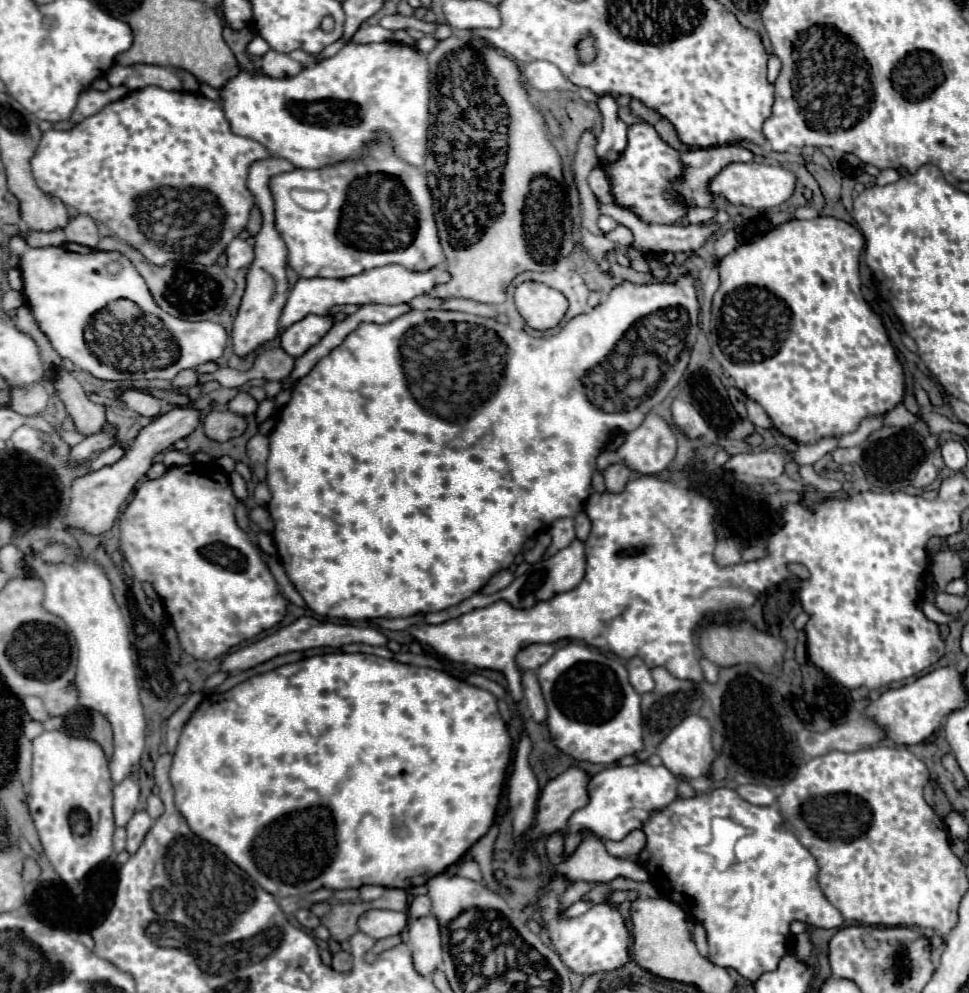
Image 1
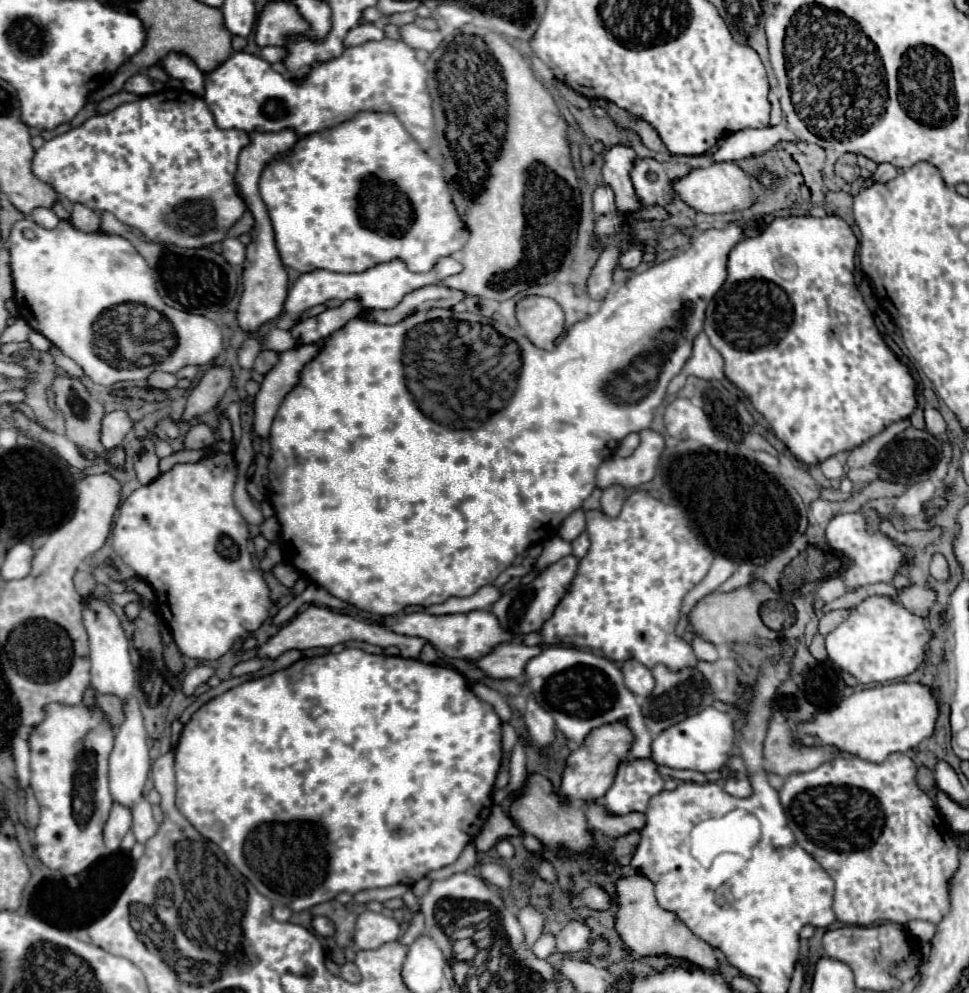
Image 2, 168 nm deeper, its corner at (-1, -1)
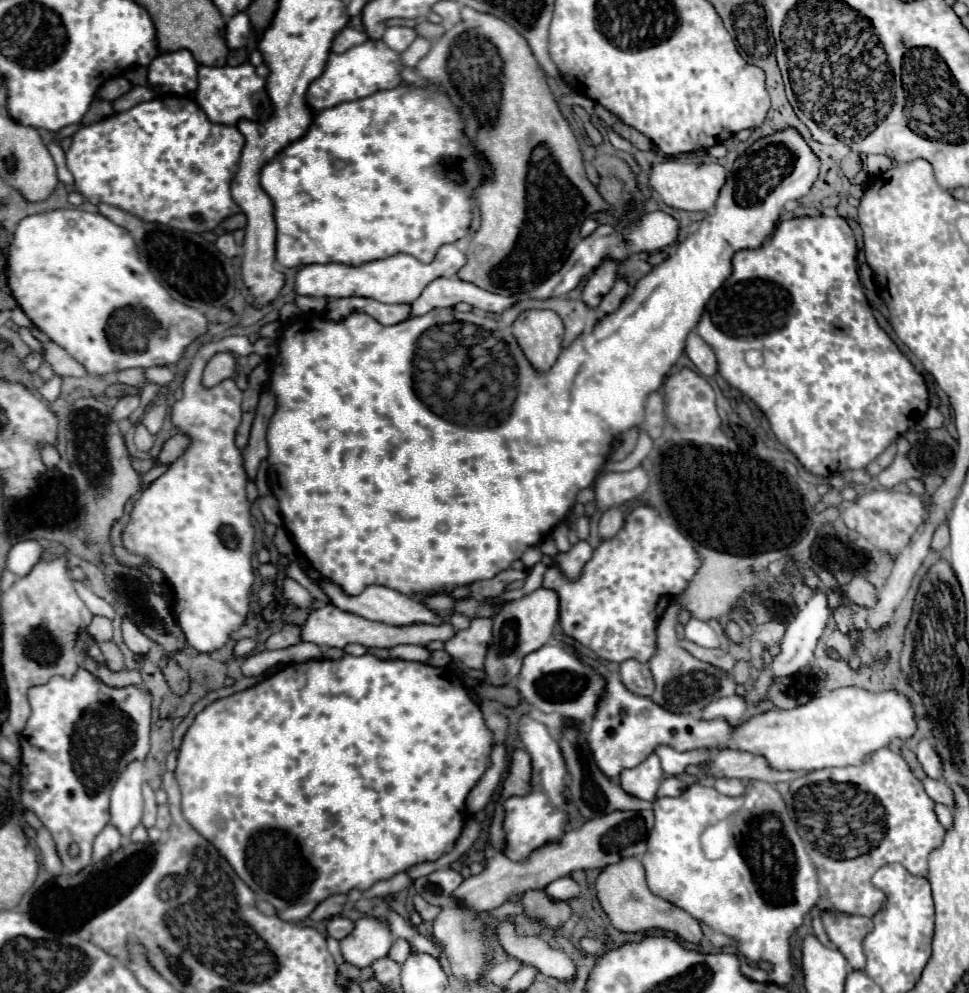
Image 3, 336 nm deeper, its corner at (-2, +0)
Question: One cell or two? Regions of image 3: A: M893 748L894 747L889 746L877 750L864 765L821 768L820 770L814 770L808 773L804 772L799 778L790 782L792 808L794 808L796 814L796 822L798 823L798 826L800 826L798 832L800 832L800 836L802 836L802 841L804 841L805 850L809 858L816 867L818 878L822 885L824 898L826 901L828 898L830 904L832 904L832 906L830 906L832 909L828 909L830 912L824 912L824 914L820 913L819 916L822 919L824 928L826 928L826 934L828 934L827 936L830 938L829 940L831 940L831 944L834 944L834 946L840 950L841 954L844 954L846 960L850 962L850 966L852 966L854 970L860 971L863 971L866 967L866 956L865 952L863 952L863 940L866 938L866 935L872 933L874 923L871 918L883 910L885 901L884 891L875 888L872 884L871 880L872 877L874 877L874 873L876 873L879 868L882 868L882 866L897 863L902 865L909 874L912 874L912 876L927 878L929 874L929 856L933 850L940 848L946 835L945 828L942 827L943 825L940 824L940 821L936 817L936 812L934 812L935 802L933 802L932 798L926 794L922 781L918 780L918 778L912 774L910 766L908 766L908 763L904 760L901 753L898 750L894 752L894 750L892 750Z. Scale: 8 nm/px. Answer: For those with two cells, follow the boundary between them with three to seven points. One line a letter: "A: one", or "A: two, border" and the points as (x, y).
A: two, border (831, 909), (851, 914), (870, 918)

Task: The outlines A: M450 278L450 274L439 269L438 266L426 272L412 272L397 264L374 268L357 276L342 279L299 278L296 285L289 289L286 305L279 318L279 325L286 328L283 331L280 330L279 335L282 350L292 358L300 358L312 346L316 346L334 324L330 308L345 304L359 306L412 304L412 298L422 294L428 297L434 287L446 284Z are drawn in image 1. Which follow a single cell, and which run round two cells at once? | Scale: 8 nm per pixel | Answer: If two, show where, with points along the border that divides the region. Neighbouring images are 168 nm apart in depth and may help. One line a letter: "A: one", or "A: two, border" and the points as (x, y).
A: two, border (329, 315), (308, 314), (286, 328)

